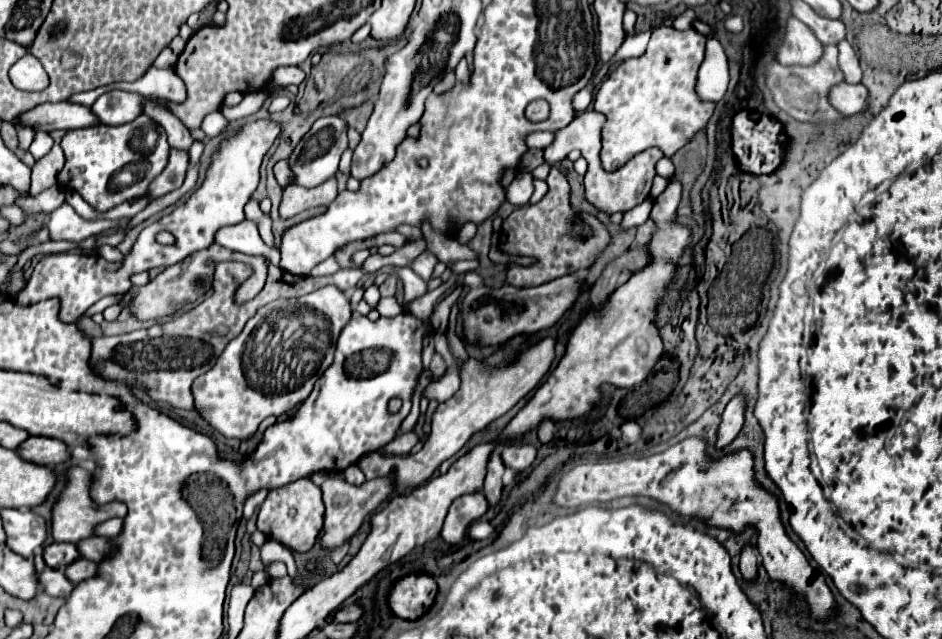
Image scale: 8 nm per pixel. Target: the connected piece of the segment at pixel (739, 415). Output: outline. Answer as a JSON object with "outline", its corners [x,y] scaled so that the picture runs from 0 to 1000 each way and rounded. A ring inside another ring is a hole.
{"outline":[[[783,617],[773,629],[773,635],[766,648],[766,664],[762,673],[760,701],[769,701],[771,695],[775,695],[781,685],[781,679],[790,667],[790,645],[792,645],[792,620]]]}

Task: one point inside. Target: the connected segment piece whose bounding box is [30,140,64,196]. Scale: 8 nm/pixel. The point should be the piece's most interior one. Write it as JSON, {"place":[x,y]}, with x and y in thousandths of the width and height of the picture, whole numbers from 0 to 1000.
{"place":[47,269]}

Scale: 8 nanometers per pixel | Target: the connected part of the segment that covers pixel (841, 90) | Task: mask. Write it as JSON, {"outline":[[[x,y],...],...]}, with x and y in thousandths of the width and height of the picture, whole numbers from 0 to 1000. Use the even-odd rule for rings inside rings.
{"outline":[[[892,131],[890,141],[883,144],[885,169],[890,169],[898,182],[907,182],[921,169],[921,141],[915,131]]]}

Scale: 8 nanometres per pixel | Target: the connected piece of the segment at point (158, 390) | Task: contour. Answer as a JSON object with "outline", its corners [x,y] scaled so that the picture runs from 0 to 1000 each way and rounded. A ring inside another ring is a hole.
{"outline":[[[450,372],[444,376],[433,376],[429,388],[420,391],[414,401],[403,401],[403,397],[393,397],[389,404],[389,410],[382,419],[365,419],[359,423],[352,432],[340,432],[340,435],[331,435],[331,432],[323,432],[323,438],[318,432],[310,432],[304,429],[299,419],[287,413],[285,423],[285,438],[278,451],[278,457],[257,476],[251,479],[246,463],[253,444],[257,444],[263,429],[265,419],[257,410],[234,410],[229,416],[227,426],[227,460],[223,466],[219,466],[214,476],[210,476],[208,482],[204,482],[202,488],[180,501],[180,504],[172,504],[172,507],[163,507],[159,513],[153,516],[144,516],[138,523],[130,523],[130,526],[108,526],[108,529],[93,529],[98,538],[98,551],[96,551],[96,579],[110,592],[110,595],[119,595],[119,598],[127,598],[134,601],[138,607],[151,607],[163,629],[170,632],[178,632],[180,638],[193,638],[193,642],[204,642],[206,638],[206,626],[204,626],[204,613],[202,604],[206,598],[206,592],[210,592],[212,585],[217,585],[219,579],[223,579],[229,567],[229,560],[236,554],[236,548],[240,545],[240,538],[251,529],[259,507],[274,488],[274,482],[278,482],[285,473],[291,473],[295,466],[316,466],[323,463],[327,457],[333,457],[342,448],[355,444],[357,451],[361,451],[363,457],[376,451],[380,444],[380,438],[393,426],[401,426],[408,416],[431,416],[433,410],[437,410],[444,397],[448,397],[452,391],[452,379]]]}

